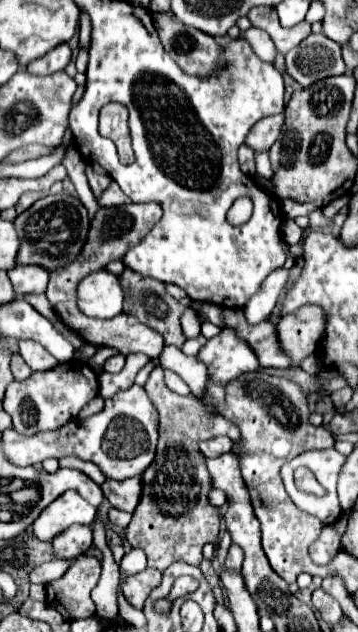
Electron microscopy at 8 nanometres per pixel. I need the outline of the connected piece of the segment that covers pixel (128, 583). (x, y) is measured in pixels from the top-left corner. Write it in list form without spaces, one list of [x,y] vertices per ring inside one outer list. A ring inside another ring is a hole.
[[[143,569],[141,573],[135,575],[121,575],[121,591],[125,595],[125,599],[135,607],[135,609],[143,609],[143,603],[147,599],[147,595],[159,587],[161,583],[161,571],[157,569]]]

